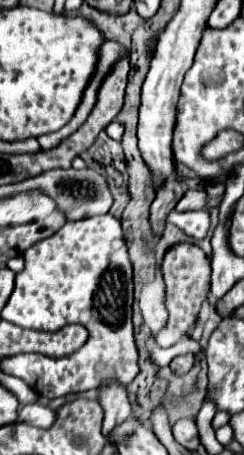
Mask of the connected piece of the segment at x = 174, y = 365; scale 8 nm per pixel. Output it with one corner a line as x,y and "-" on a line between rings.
185,354
185,356
177,356
173,362
171,362
171,370
175,374
187,374
189,370
193,368
193,354

